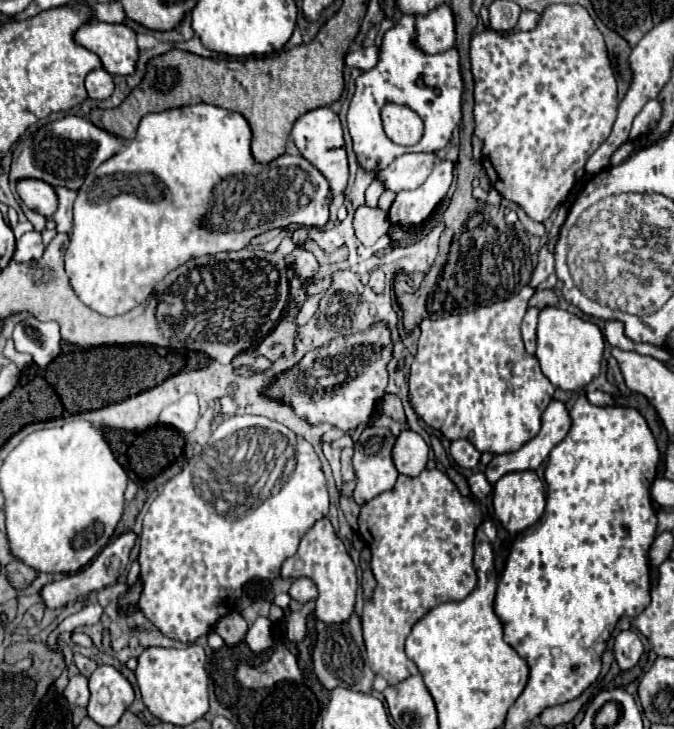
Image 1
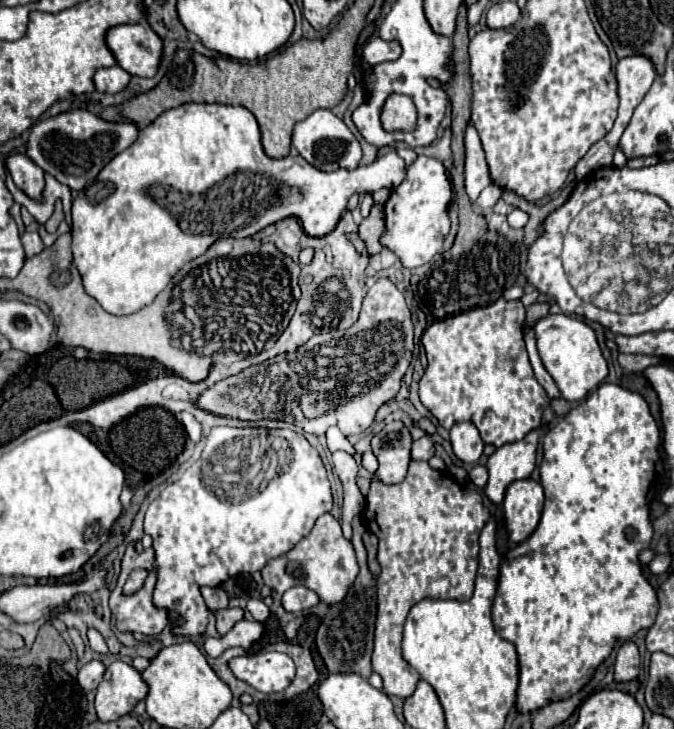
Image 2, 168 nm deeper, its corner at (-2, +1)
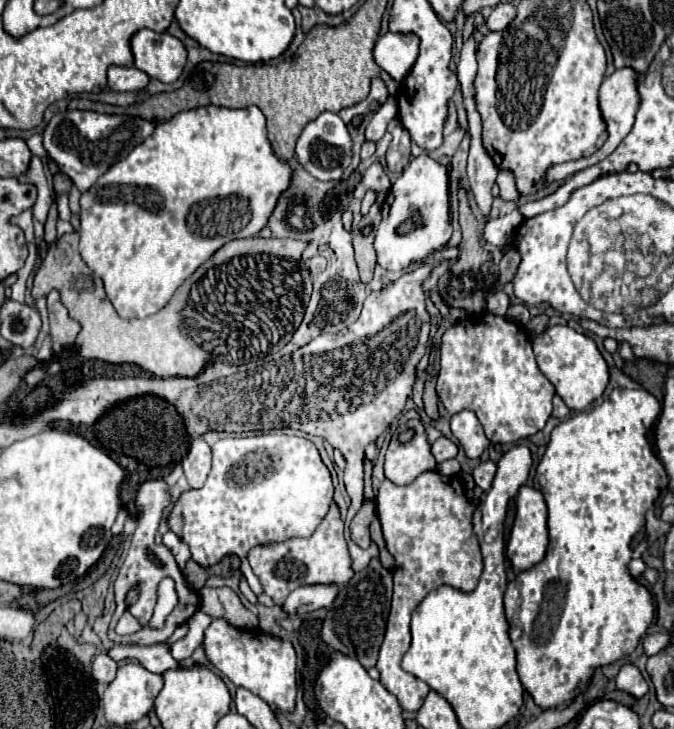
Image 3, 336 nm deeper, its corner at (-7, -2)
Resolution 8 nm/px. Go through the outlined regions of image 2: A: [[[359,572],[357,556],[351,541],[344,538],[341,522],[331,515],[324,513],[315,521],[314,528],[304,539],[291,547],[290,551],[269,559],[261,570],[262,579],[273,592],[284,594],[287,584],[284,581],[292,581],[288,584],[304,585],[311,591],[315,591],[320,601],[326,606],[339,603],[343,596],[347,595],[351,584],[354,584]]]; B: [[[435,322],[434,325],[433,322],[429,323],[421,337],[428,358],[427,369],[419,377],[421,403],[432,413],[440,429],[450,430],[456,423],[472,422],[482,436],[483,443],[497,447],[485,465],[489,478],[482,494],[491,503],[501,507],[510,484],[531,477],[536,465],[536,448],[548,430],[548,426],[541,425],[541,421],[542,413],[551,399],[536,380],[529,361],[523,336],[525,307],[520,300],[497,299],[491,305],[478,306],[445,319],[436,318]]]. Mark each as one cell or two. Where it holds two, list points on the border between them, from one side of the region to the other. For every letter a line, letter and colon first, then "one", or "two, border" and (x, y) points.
A: one
B: two, border (541, 425), (530, 430), (519, 440), (506, 442), (497, 448)

